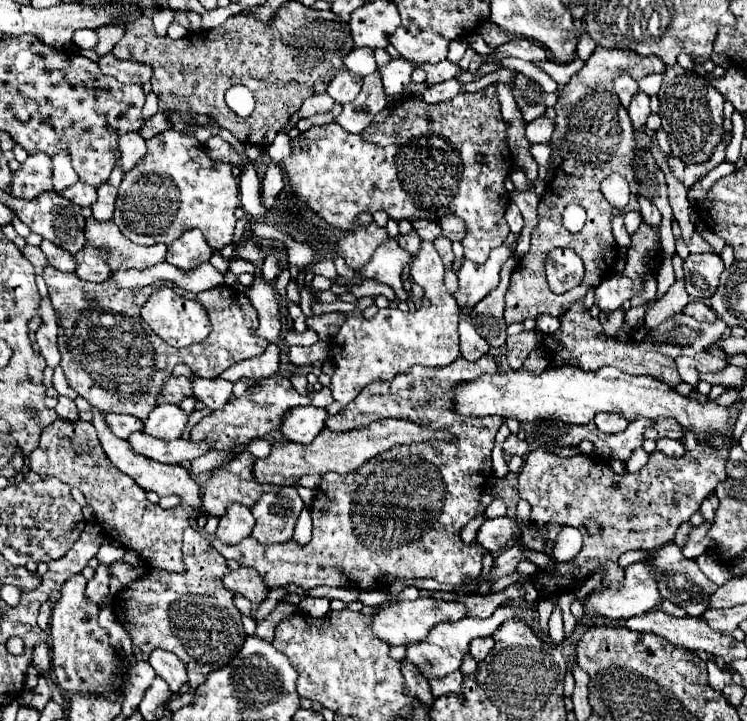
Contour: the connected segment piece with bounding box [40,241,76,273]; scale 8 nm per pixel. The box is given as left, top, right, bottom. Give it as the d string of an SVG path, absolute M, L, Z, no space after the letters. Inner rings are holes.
M42 241L40 249L48 257L48 265L52 265L52 267L64 271L64 273L74 273L76 265L74 265L74 255L72 253L66 253L66 249L58 249L58 245L54 245L50 241Z

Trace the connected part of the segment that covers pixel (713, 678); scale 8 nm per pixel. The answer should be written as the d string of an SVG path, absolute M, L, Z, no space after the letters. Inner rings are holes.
M710 659L708 663L708 683L710 687L714 687L716 691L722 691L724 689L724 675L722 675L722 669Z

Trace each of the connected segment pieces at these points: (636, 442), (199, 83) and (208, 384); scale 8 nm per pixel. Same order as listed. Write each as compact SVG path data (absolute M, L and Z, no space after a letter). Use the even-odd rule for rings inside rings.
M638 419L638 421L632 421L624 433L618 433L618 435L594 435L592 441L594 441L598 453L606 453L612 459L628 461L630 455L638 447L642 447L642 435L644 435L644 429L648 425L650 425L650 419Z
M288 1L280 7L272 25L262 25L252 15L240 13L228 17L216 29L190 33L178 41L158 39L152 19L138 17L126 23L126 35L114 45L112 55L152 65L152 91L160 91L160 111L170 109L214 117L238 141L266 147L306 97L326 93L326 77L330 81L332 69L340 67L342 57L352 49L350 27L340 15L306 7L300 1ZM306 59L314 59L312 65L306 65ZM238 83L246 85L256 99L256 109L244 119L224 101L224 91ZM176 91L182 91L182 99Z
M196 379L194 381L194 395L212 409L218 409L222 405L226 405L226 399L232 395L232 385L226 379Z

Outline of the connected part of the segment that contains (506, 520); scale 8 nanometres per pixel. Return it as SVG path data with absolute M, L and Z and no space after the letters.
M510 517L486 519L478 529L478 543L490 553L498 553L506 549L516 533L516 521Z

